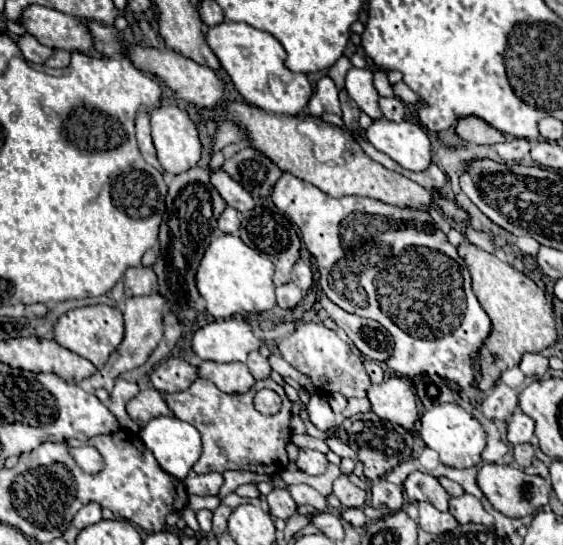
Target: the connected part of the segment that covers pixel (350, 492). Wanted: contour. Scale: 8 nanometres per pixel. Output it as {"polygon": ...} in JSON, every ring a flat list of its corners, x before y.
{"polygon":[[339,476,333,484,333,494,341,500,343,508,361,508,365,506,367,500,367,492,359,486,355,486,353,482,349,482,347,476]]}

